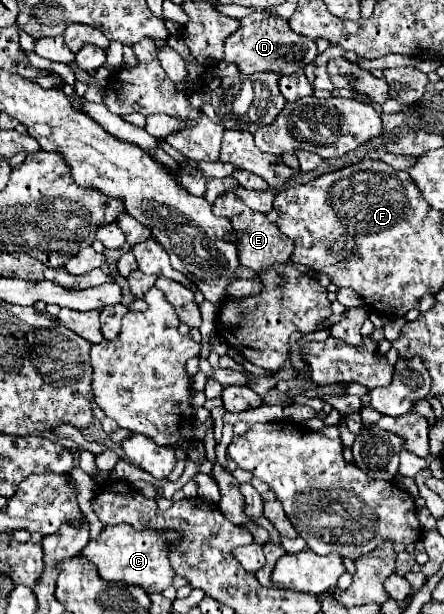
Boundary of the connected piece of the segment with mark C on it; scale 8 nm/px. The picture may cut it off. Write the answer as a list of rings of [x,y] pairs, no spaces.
[[[118,524],[104,528],[98,540],[88,542],[88,546],[80,554],[90,562],[96,562],[100,578],[110,582],[124,582],[130,586],[142,586],[148,594],[154,594],[154,592],[164,592],[166,588],[172,586],[176,572],[168,560],[168,546],[180,540],[182,536],[172,528],[160,532],[156,530],[138,532],[128,524]]]

